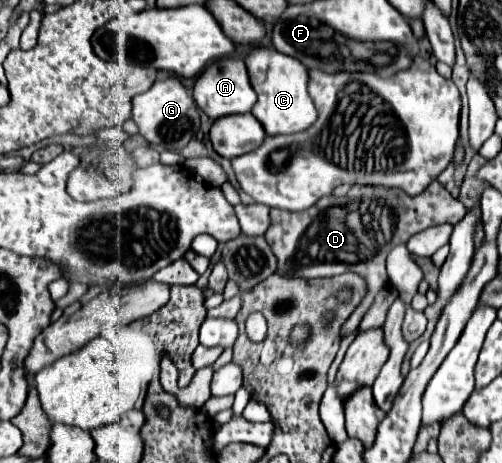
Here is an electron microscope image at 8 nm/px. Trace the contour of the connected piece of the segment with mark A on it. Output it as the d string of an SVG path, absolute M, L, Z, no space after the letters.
M234 58L234 60L210 64L210 68L206 68L206 72L202 72L202 76L194 84L194 100L212 120L218 120L222 116L230 116L230 114L250 112L256 102L256 94L250 86L248 70L246 70L244 62Z

